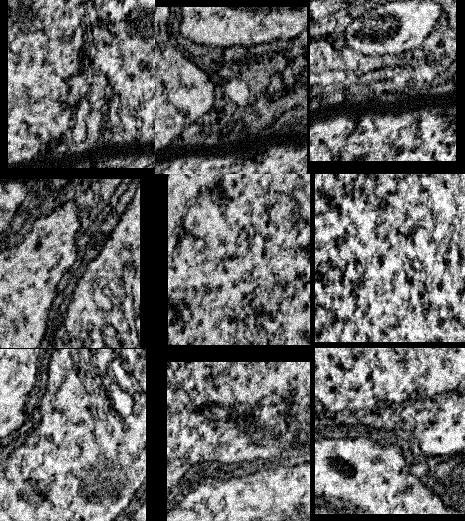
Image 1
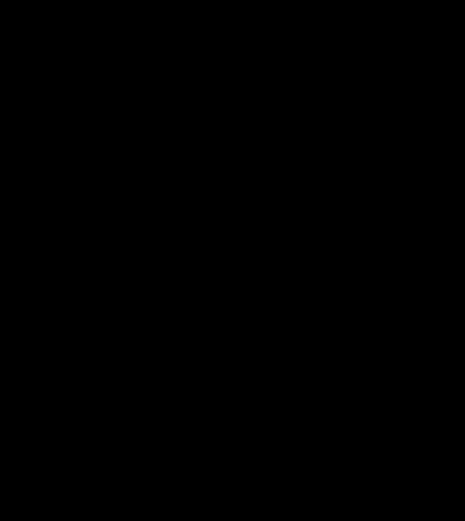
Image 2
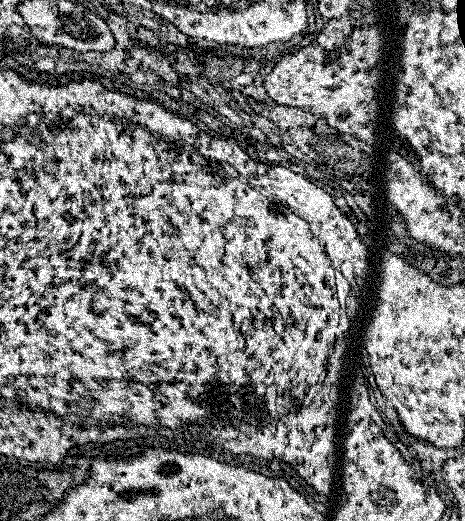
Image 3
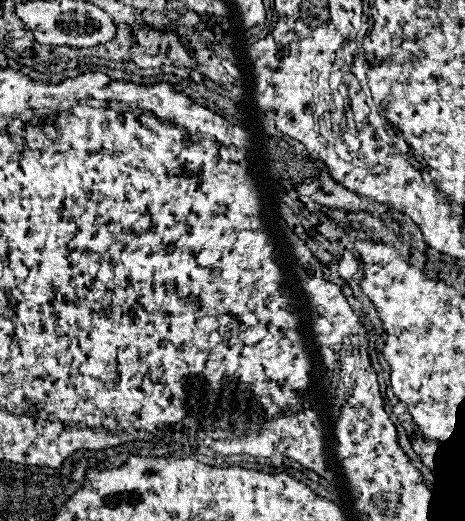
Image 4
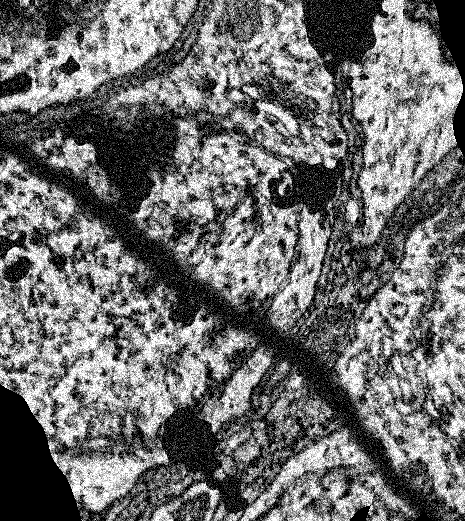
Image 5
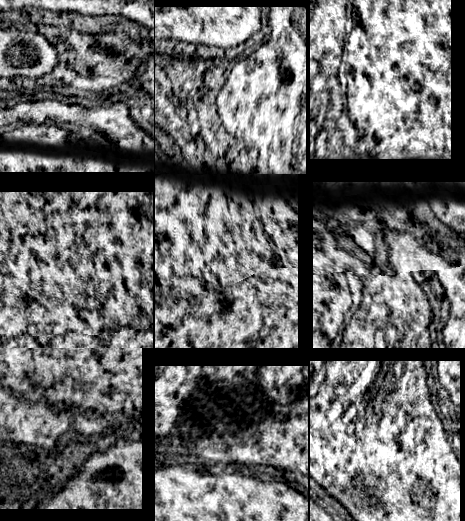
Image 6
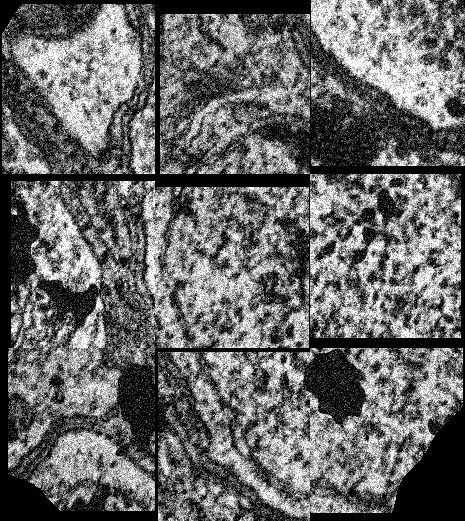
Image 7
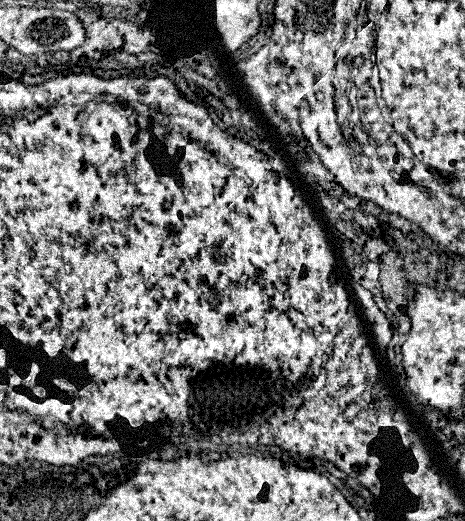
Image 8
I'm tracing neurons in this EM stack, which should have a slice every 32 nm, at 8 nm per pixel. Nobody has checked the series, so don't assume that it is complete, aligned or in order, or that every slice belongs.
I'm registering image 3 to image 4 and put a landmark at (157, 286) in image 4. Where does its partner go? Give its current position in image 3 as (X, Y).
(166, 291)

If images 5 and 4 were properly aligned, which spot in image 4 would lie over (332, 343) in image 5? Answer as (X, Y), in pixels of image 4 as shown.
(282, 152)

